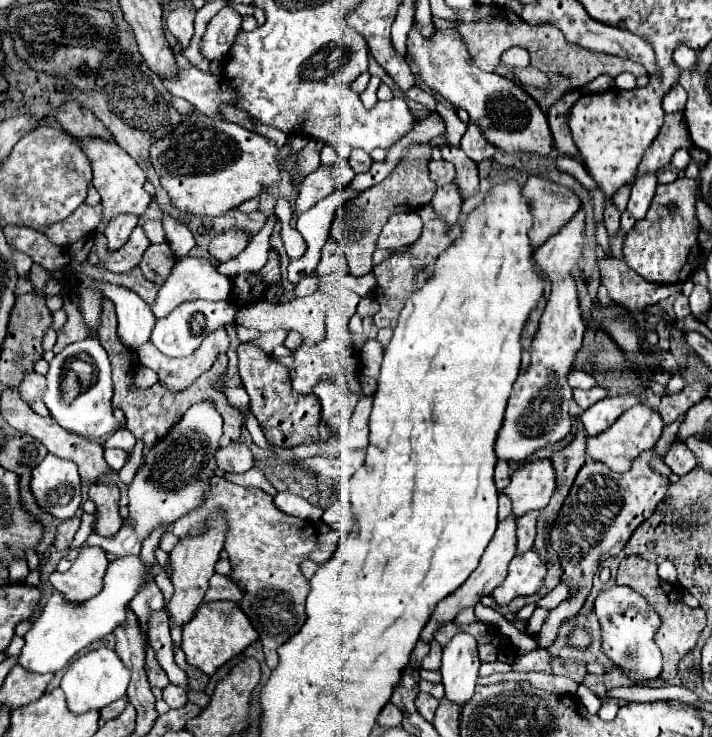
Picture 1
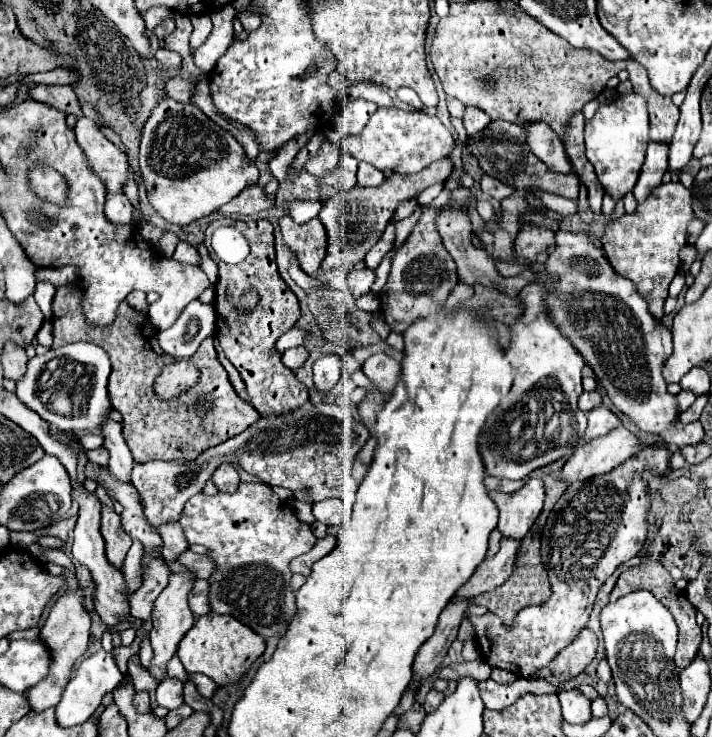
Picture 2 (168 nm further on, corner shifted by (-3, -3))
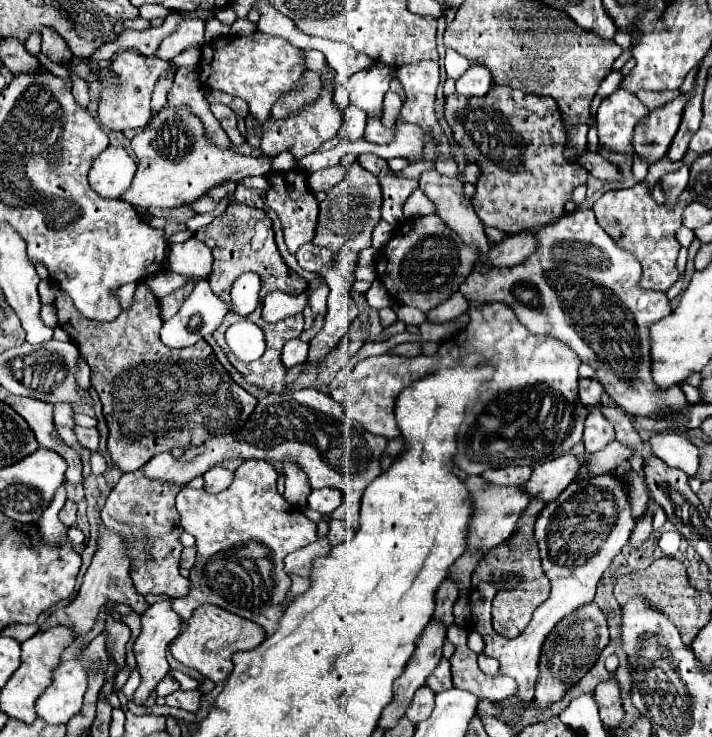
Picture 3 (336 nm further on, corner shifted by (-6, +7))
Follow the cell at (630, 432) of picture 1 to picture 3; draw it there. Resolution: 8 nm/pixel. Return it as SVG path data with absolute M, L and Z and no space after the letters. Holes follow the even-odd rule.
M561 455L557 459L545 461L533 469L533 475L525 485L525 493L531 499L541 499L543 503L555 501L561 491L573 481L579 471L581 461L575 455Z

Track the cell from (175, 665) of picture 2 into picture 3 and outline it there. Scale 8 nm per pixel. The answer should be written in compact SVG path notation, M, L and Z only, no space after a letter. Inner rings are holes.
M171 671L171 675L179 681L179 685L181 685L181 689L197 689L199 687L199 681L197 679L191 679L189 675L185 675L185 673L179 673L179 671Z

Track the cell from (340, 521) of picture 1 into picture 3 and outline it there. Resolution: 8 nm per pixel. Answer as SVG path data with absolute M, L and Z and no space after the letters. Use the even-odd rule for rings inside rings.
M331 487L313 489L309 499L307 499L307 503L309 503L311 509L329 515L341 505L341 491L339 489L331 489Z

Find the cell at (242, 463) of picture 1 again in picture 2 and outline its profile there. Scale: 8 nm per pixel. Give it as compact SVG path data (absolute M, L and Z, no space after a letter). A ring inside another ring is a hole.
M222 463L214 475L212 475L214 483L220 487L220 491L226 491L226 493L234 493L238 489L238 483L240 483L240 475L238 475L238 469L234 465L228 465L228 463Z

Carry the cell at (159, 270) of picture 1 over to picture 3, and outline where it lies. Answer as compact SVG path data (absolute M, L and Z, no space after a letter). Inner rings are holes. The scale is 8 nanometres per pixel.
M163 269L152 275L151 277L148 277L145 282L153 291L157 299L160 300L164 296L178 289L179 287L182 287L187 283L196 284L198 280Z

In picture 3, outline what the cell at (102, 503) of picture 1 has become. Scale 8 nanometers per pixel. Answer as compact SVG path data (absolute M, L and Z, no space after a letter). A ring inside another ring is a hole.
M101 527L99 549L97 549L97 553L95 553L95 557L93 557L87 573L85 573L85 579L83 579L83 585L81 585L77 597L67 607L61 607L61 609L53 611L51 617L43 623L43 627L63 625L63 627L71 629L75 635L85 635L95 625L99 607L105 605L105 603L109 603L109 601L113 601L113 603L125 603L133 611L137 611L141 615L149 605L147 605L145 597L139 595L133 589L133 583L131 583L131 577L129 577L129 559L125 557L123 549L125 549L125 545L123 545L121 537L117 537L115 533L109 533L105 527Z

